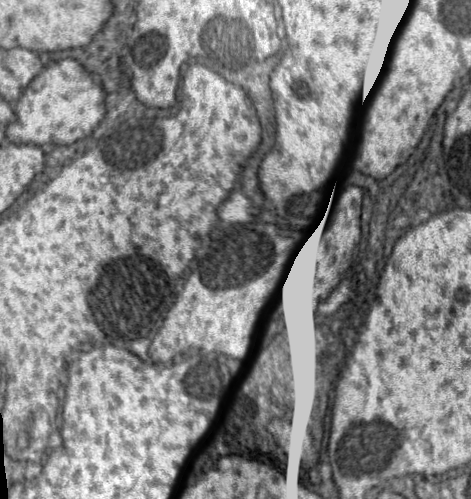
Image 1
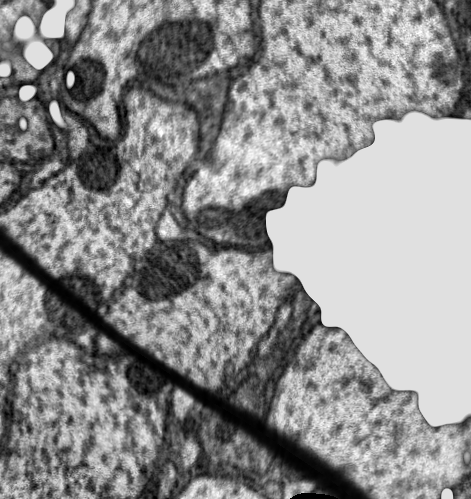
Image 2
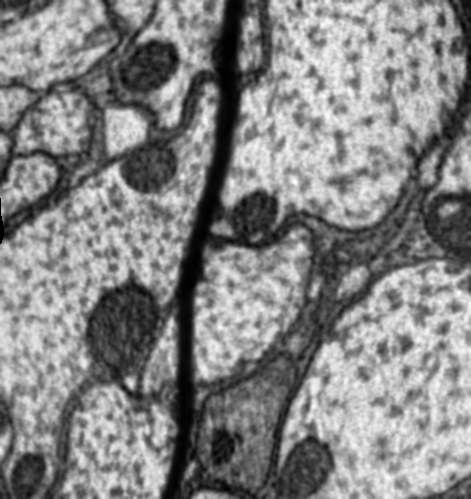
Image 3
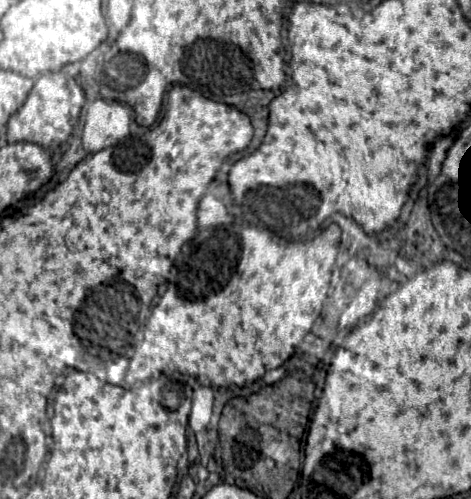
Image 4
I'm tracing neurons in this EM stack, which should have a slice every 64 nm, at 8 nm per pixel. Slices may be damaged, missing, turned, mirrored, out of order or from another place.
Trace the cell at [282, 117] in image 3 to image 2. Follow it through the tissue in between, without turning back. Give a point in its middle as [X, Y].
[351, 80]

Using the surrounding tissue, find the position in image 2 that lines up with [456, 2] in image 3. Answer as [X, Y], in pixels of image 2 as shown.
[453, 24]

